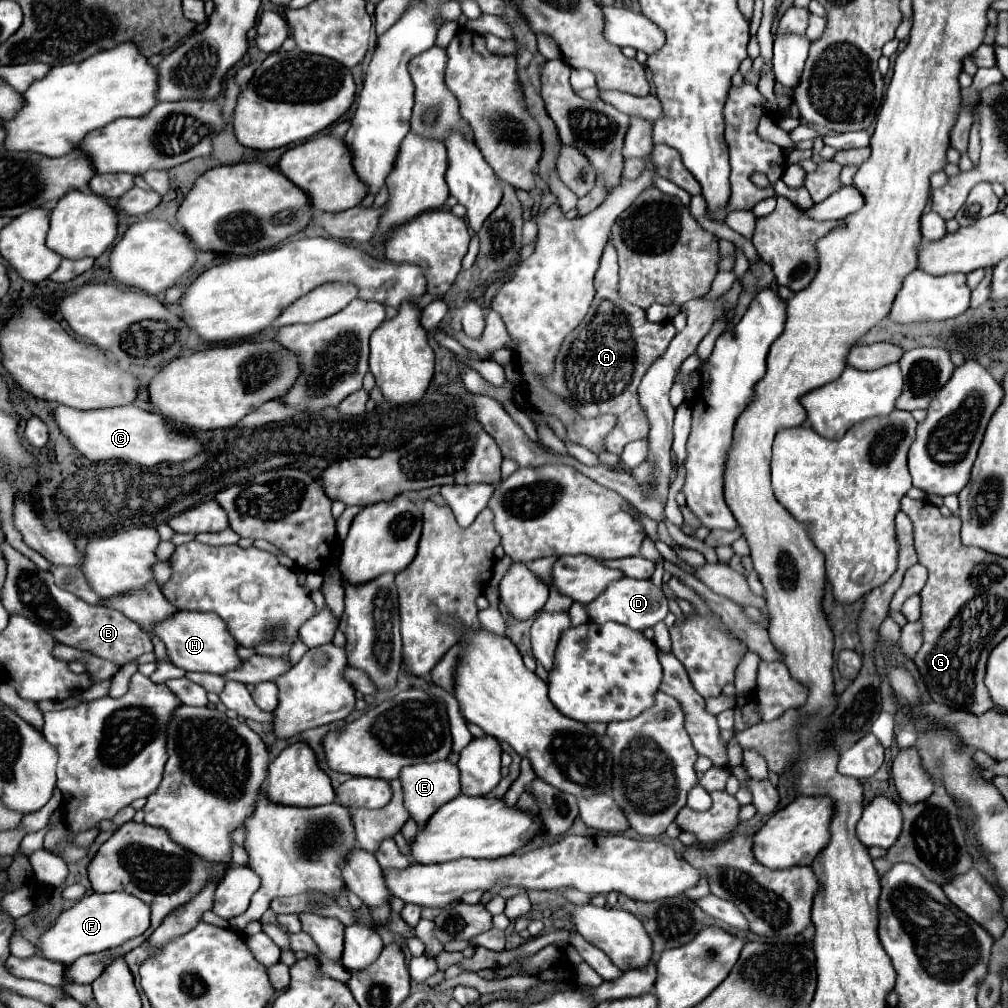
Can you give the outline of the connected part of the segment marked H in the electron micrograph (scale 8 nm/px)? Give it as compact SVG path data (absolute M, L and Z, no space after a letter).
M176 611L168 621L154 627L154 633L164 641L170 661L184 671L226 675L238 665L242 659L238 657L238 643L230 633L226 633L226 623L216 613L198 613L198 611Z

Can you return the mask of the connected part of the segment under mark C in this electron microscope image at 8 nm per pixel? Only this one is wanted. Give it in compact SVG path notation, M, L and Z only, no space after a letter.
M58 405L54 411L54 421L58 429L66 435L66 439L90 461L106 461L106 459L126 459L140 465L158 465L164 461L176 463L178 459L190 459L200 451L200 443L192 437L178 433L164 417L158 413L150 413L138 409L134 405L110 407L110 409L94 409L80 411L72 407Z

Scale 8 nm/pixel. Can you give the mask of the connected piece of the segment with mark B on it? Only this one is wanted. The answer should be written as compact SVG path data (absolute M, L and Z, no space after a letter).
M6 541L2 543L2 553L8 563L8 575L2 585L2 605L10 613L20 613L28 617L30 621L46 629L50 635L54 635L64 645L90 651L118 665L134 661L136 657L152 649L148 635L134 621L130 621L124 613L118 613L102 605L88 605L76 595L56 587L50 571L36 569L36 565L28 557L12 549Z

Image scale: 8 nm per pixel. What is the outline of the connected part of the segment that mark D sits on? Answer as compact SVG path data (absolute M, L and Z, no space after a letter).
M622 577L614 583L610 583L608 589L598 599L588 603L590 621L594 621L594 623L616 621L616 623L628 625L630 629L636 629L636 631L644 631L648 627L654 627L656 623L664 621L668 613L670 613L668 599L662 593L662 589L656 587L652 581L638 581L632 577Z

